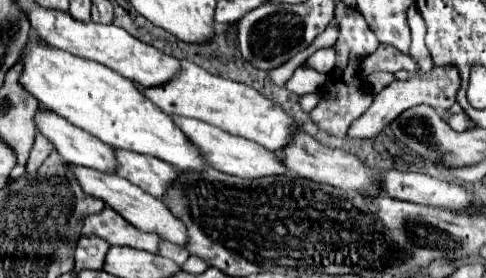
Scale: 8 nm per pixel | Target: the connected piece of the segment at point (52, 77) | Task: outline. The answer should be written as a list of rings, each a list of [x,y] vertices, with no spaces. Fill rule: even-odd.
[[[36,38],[28,40],[20,54],[20,62],[22,72],[18,82],[26,92],[30,92],[42,106],[58,112],[62,118],[90,132],[104,144],[156,156],[182,172],[200,172],[204,168],[204,160],[200,158],[196,146],[186,140],[168,114],[136,90],[132,80],[94,60],[74,56],[50,44],[38,44]]]

